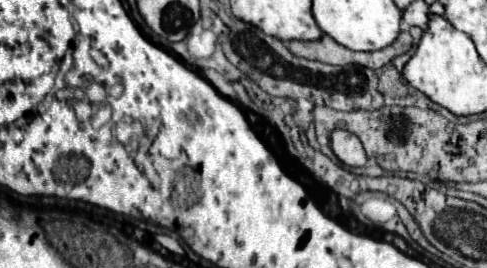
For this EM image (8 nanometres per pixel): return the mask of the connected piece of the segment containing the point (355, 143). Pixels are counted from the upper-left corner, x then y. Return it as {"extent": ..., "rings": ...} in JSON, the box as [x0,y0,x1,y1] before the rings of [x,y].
{"extent":[331,129,367,167],"rings":[[[335,129],[331,133],[331,149],[335,151],[337,159],[349,167],[363,167],[367,163],[367,155],[359,137],[345,129]]]}

